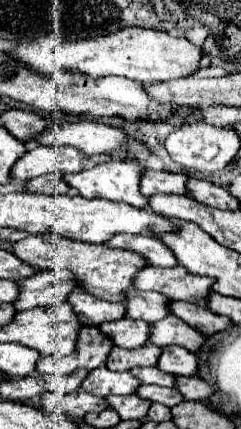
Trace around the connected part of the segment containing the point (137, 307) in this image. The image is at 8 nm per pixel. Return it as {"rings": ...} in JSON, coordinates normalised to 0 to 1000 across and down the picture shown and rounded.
{"rings":[[[568,681],[568,690],[527,685],[519,741],[593,746],[610,755],[651,751],[693,737],[693,704],[701,699],[651,681]]]}

